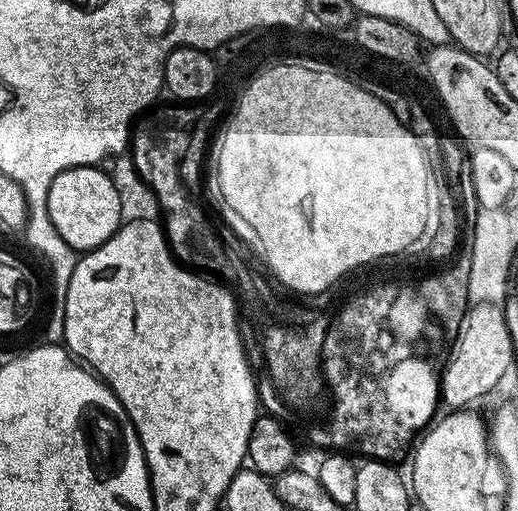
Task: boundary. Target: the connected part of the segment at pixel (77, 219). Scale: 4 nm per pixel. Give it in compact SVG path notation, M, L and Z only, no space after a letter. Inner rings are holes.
M93 165L60 171L60 175L52 179L52 187L48 191L48 215L52 219L52 227L60 231L60 239L79 254L100 247L123 224L120 197L111 174Z

